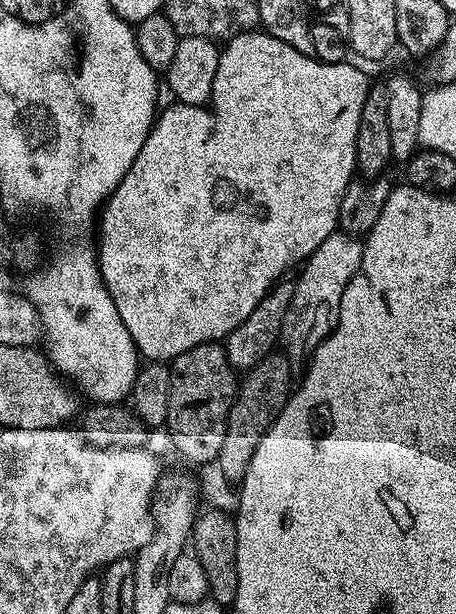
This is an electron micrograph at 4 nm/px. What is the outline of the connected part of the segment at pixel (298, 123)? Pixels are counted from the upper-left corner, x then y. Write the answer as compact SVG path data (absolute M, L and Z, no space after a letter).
M254 30L233 36L229 40L224 41L223 47L220 49L220 54L219 70L215 70L215 86L213 87L211 97L211 109L213 108L213 112L208 112L210 109L200 104L170 103L170 108L167 109L166 112L164 109L164 111L154 119L152 130L145 135L143 150L139 150L135 162L131 166L131 170L127 170L123 182L119 182L119 186L110 194L109 199L105 201L99 213L101 237L95 240L95 251L97 253L97 264L101 268L101 277L105 283L106 290L109 291L111 298L115 302L115 310L119 310L119 318L123 318L123 326L127 326L127 334L131 334L138 353L149 362L172 362L179 354L183 354L195 346L224 341L225 337L229 335L229 332L235 330L235 326L239 326L239 322L243 322L243 318L247 318L247 314L251 314L251 310L255 310L255 306L259 306L261 299L284 277L281 275L283 275L288 268L295 267L294 269L296 269L298 266L304 265L309 255L319 246L323 246L323 242L331 233L338 231L337 215L339 214L341 199L347 190L347 186L351 183L350 177L354 175L357 167L357 127L359 126L359 114L363 114L363 102L367 98L371 87L371 80L365 77L363 69L357 68L353 72L353 68L349 65L349 62L328 64L308 52L295 50L295 46L287 46L287 42L279 42L279 38L275 38L271 33L264 30Z

